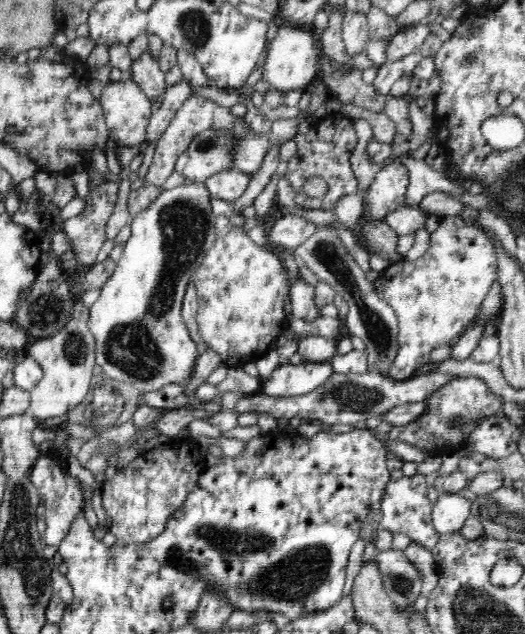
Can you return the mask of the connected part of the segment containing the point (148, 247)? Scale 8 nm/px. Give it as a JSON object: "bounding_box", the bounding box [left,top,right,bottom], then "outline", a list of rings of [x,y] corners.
{"bounding_box":[88,178,218,393],"outline":[[[187,178],[185,181],[182,186],[162,191],[150,207],[131,219],[132,236],[125,243],[114,274],[102,287],[100,298],[89,311],[88,327],[94,336],[96,364],[102,367],[102,375],[129,383],[142,393],[162,389],[169,383],[190,380],[199,358],[181,308],[188,285],[216,243],[218,234],[214,225],[217,217],[212,212],[210,193],[204,181]]]}

